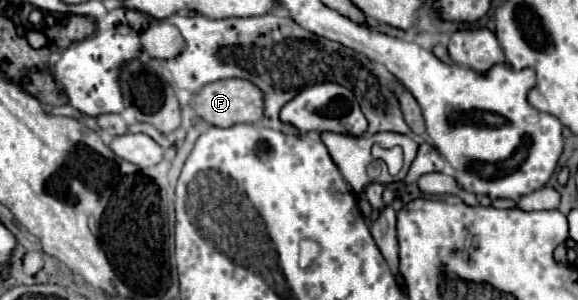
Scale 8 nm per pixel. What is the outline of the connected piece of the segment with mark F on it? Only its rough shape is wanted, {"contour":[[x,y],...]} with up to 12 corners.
{"contour":[[243,79],[205,85],[193,99],[217,127],[257,123],[263,93]]}

